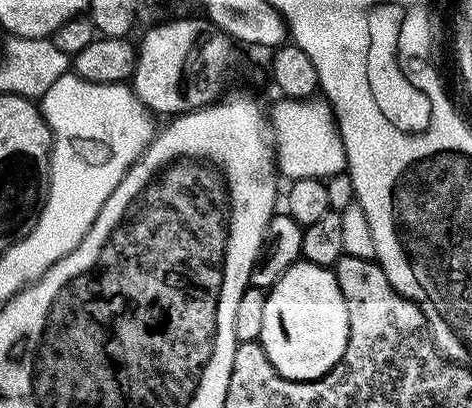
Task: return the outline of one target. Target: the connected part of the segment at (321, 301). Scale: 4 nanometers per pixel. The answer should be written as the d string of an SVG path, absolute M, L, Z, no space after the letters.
M302 259L295 262L285 271L285 275L281 275L281 279L271 286L265 299L265 319L261 326L261 335L258 342L263 346L265 355L269 355L269 363L273 363L273 367L283 377L287 377L291 381L315 381L318 377L323 377L329 370L337 364L341 359L341 355L347 346L349 339L349 311L345 311L345 299L341 295L341 287L337 287L337 279L331 269L326 269L320 265L314 265Z

